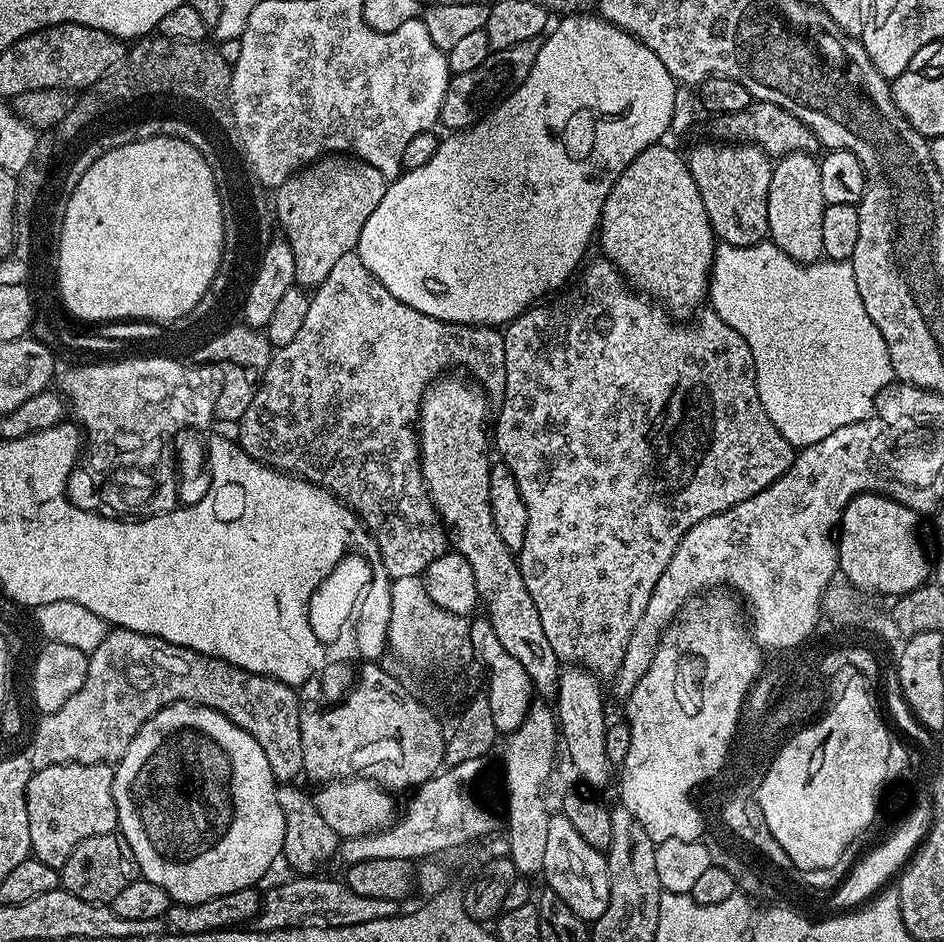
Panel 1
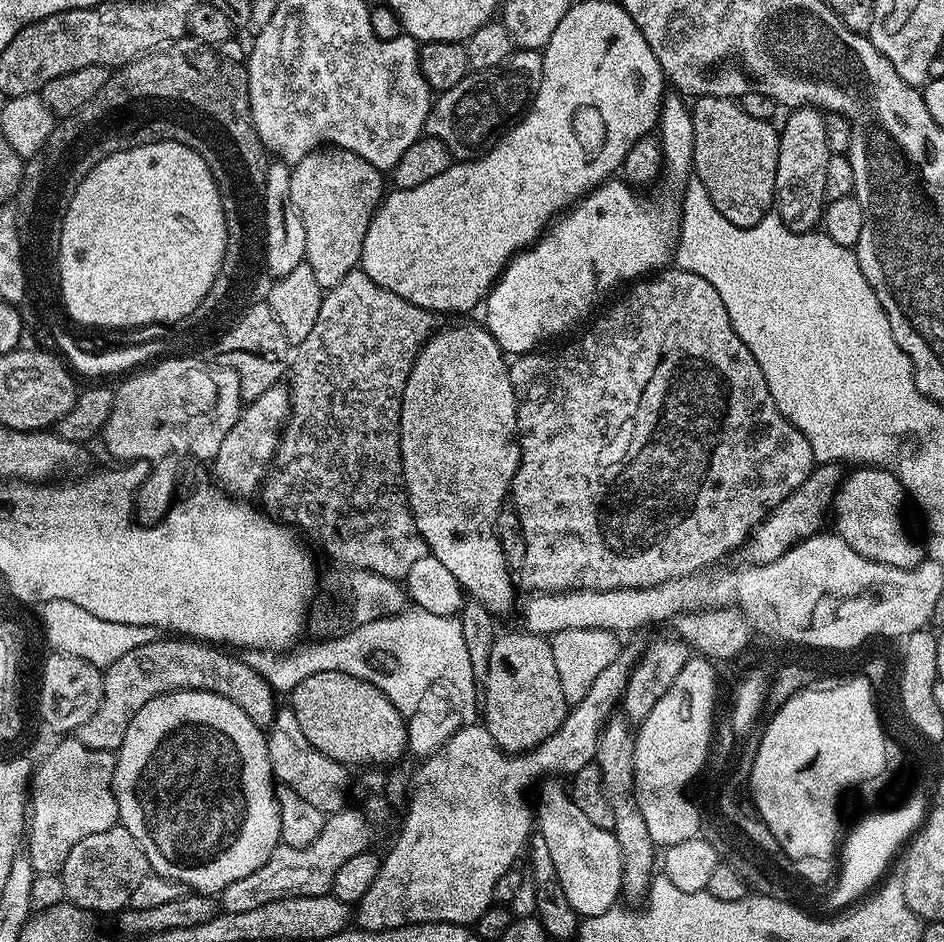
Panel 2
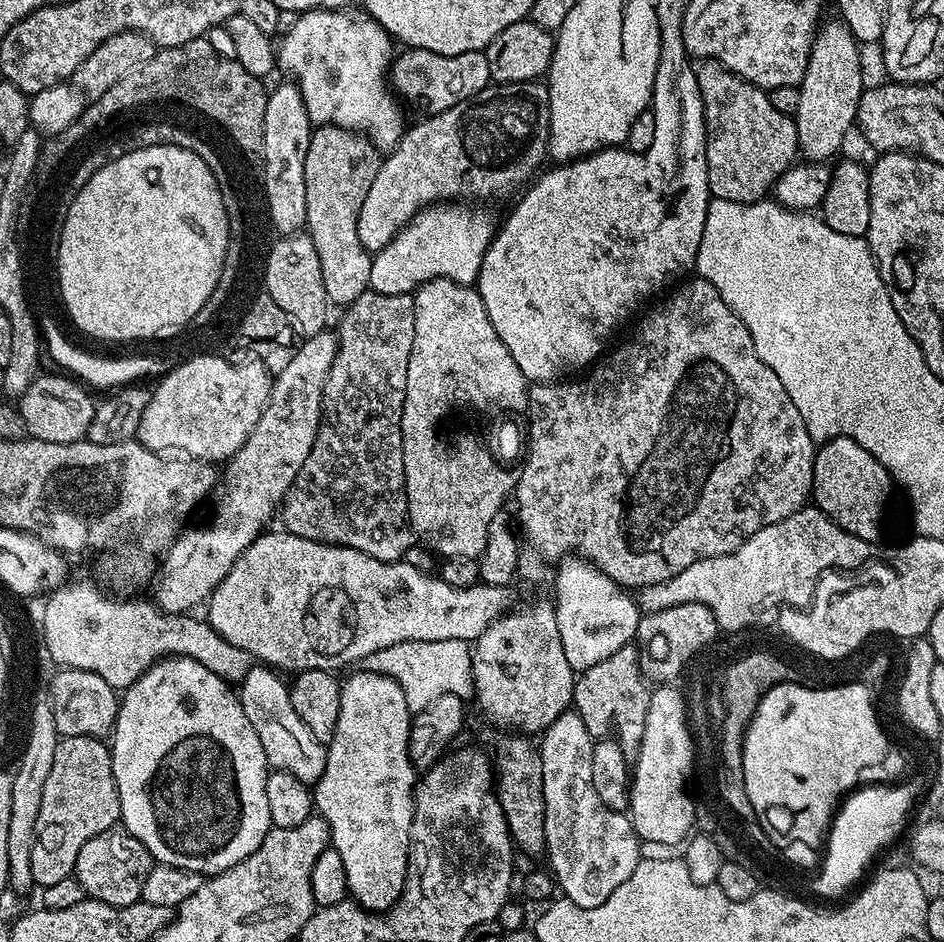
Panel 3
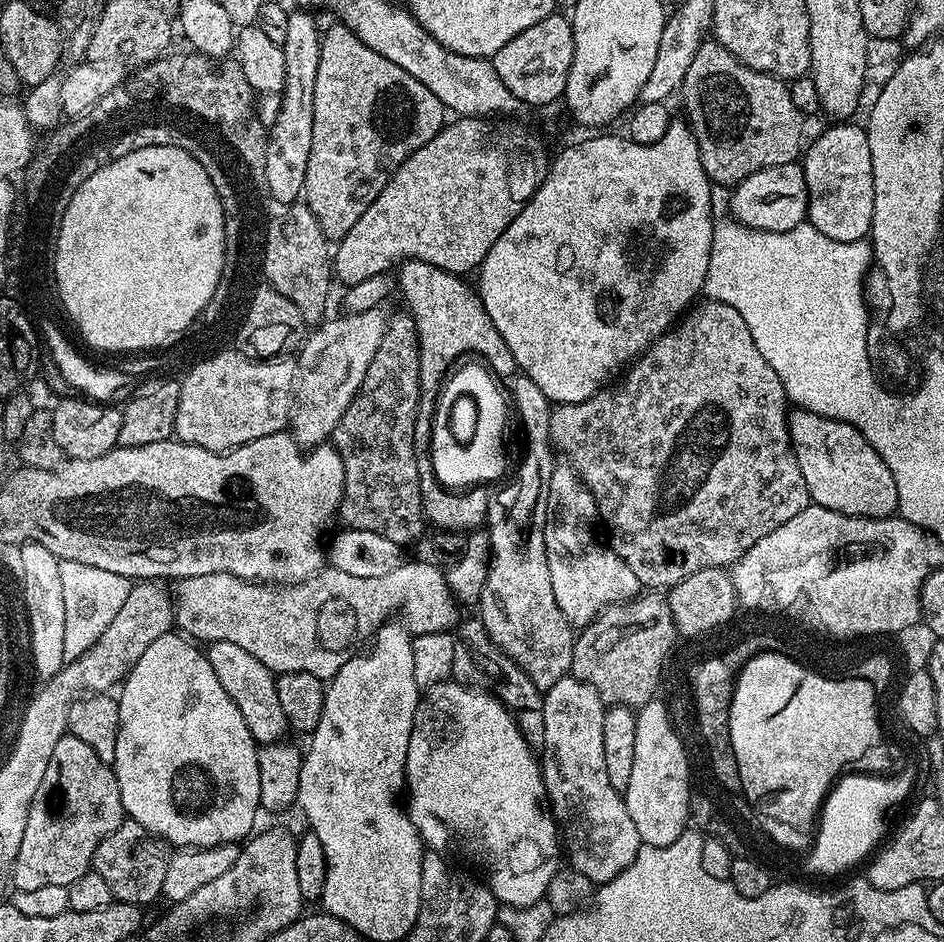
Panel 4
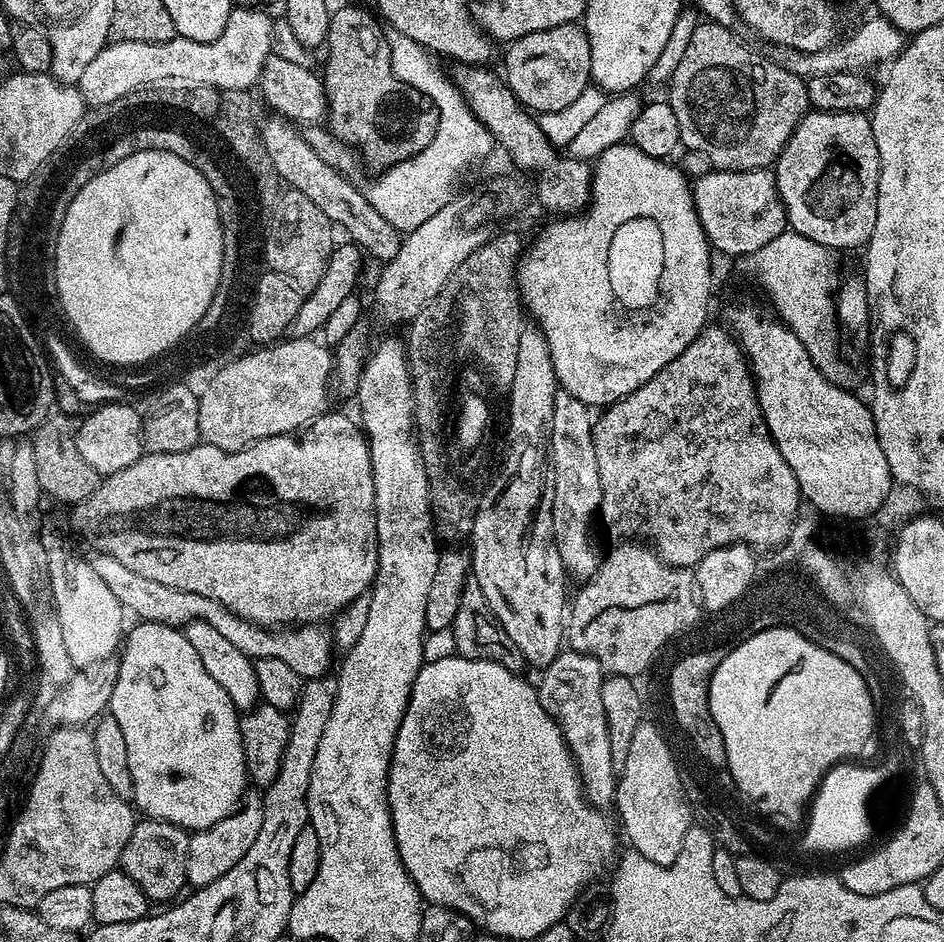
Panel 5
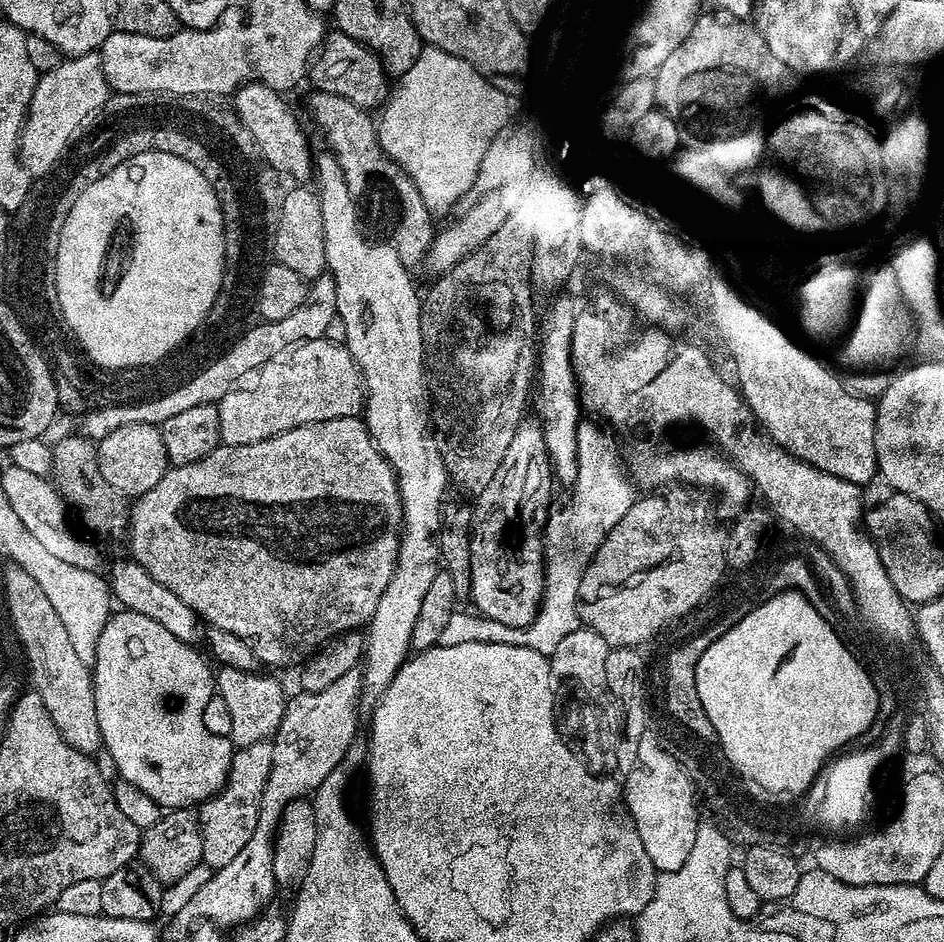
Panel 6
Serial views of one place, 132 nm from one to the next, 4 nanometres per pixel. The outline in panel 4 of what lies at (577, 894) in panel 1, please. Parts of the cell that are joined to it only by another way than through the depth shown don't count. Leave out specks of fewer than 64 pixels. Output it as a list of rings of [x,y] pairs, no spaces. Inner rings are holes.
[[[571,674],[562,677],[558,682],[554,682],[554,686],[550,686],[544,692],[544,743],[542,745],[544,756],[542,752],[542,771],[544,774],[546,803],[552,817],[556,819],[557,825],[562,826],[562,848],[566,853],[567,863],[579,874],[584,874],[594,886],[607,886],[609,882],[616,880],[618,874],[622,874],[622,870],[628,869],[634,862],[634,858],[640,855],[642,847],[640,835],[634,827],[634,818],[630,818],[630,810],[626,810],[624,805],[623,795],[618,790],[614,790],[614,786],[610,786],[610,778],[606,775],[606,757],[602,751],[602,722],[604,721],[605,711],[606,705],[601,702],[600,695],[589,684],[582,682]]]

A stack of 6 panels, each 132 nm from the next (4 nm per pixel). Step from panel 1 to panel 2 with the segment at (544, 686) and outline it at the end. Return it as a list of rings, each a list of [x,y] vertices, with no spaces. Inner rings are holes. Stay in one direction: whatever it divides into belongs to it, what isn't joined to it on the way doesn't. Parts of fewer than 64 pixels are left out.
[[[483,323],[456,324],[453,328],[443,328],[433,332],[427,342],[420,347],[420,353],[416,356],[414,366],[410,370],[410,378],[406,378],[402,423],[400,425],[400,453],[402,454],[402,470],[404,471],[404,488],[408,491],[408,505],[412,511],[412,517],[426,542],[429,553],[434,558],[438,558],[438,561],[442,562],[446,569],[454,574],[454,578],[471,599],[482,602],[482,606],[486,606],[486,610],[491,612],[493,617],[500,618],[500,616],[506,615],[512,607],[513,611],[518,604],[516,588],[512,585],[514,572],[508,567],[506,554],[502,554],[502,542],[498,542],[498,534],[496,533],[498,510],[509,499],[512,479],[520,465],[520,450],[514,443],[514,437],[517,435],[516,395],[514,394],[514,386],[510,382],[509,361],[506,359],[506,353],[500,349],[498,342],[490,335]]]

